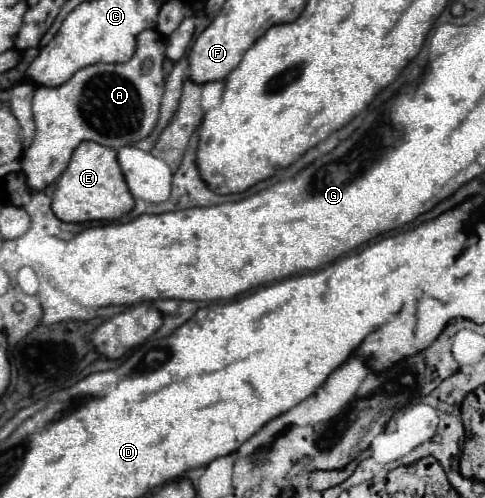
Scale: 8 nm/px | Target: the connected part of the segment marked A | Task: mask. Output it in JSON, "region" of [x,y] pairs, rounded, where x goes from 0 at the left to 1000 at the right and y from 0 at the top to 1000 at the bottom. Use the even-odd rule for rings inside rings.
{"region":[[[297,58],[280,82],[278,106],[260,127],[186,131],[165,139],[124,175],[74,175],[66,199],[74,275],[45,315],[45,343],[66,380],[91,380],[99,367],[111,367],[144,327],[165,283],[194,283],[247,299],[252,291],[272,291],[313,267],[338,187],[334,127],[342,118],[342,86],[322,58]],[[177,175],[186,175],[181,195],[190,195],[190,231],[181,231],[181,239],[173,231]]]}

